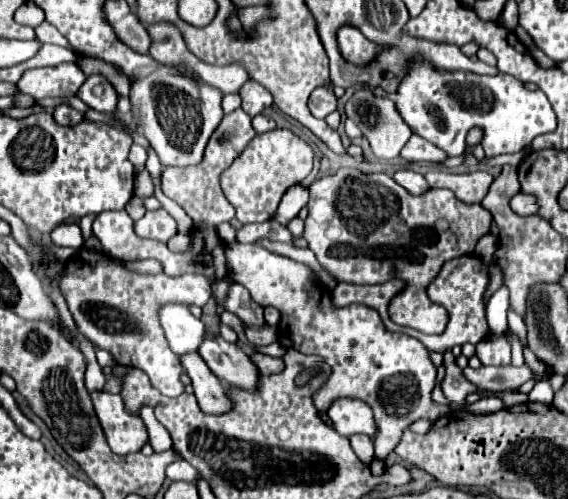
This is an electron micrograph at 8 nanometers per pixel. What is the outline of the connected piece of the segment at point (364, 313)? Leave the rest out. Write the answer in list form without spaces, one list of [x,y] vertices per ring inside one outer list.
[[[229,244],[225,256],[229,278],[243,284],[255,302],[275,306],[281,313],[279,344],[303,354],[315,354],[333,368],[329,380],[313,394],[317,410],[325,414],[329,404],[341,396],[353,396],[371,406],[377,428],[373,436],[375,458],[385,460],[411,422],[419,418],[435,420],[447,412],[445,406],[437,406],[431,400],[437,368],[419,340],[389,332],[379,314],[365,304],[353,302],[335,308],[331,292],[313,280],[313,270],[303,262],[269,252],[259,244]]]

